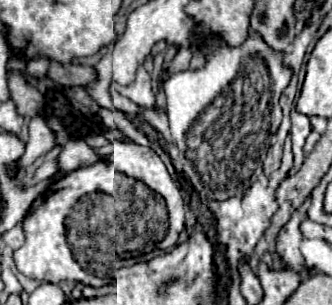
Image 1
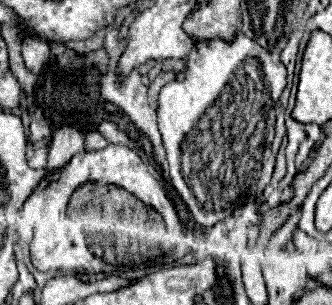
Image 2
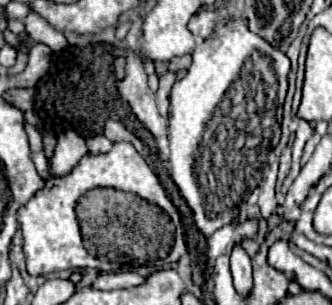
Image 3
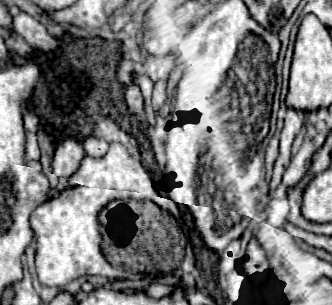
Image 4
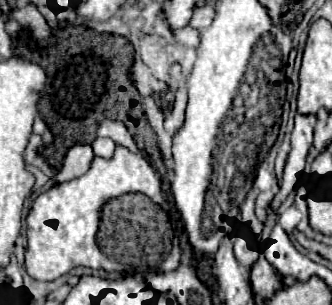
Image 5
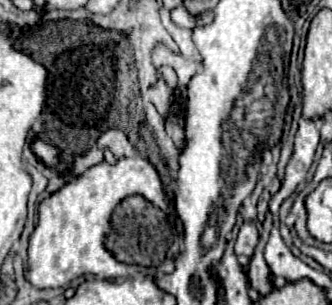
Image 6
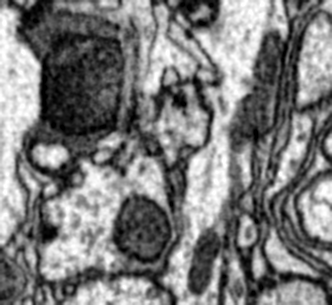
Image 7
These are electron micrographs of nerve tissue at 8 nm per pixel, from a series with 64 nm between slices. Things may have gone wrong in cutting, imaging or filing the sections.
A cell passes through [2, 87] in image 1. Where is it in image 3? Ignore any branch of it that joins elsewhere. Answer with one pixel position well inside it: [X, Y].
[7, 54]

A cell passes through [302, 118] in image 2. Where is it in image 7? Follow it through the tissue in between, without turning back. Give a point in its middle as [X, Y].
[321, 69]

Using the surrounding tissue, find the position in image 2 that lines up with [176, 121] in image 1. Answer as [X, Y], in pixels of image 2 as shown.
[166, 129]

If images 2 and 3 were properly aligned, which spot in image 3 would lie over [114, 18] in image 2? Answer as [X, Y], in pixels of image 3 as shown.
[121, 19]

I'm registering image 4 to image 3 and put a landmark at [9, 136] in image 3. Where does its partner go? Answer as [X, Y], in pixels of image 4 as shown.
[7, 137]

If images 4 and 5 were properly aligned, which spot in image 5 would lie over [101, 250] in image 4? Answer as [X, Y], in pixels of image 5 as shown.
[90, 242]

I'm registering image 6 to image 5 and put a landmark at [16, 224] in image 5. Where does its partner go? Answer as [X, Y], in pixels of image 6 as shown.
[16, 228]

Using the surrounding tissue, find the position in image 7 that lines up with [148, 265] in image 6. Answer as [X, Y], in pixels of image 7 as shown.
[145, 263]

